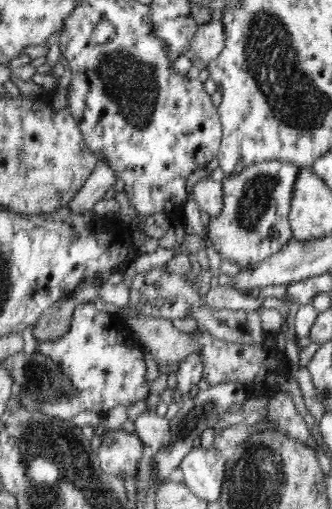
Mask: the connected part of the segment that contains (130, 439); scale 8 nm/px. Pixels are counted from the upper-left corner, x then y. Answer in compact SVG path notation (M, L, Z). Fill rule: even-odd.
M125 429L111 430L107 431L103 437L101 448L98 451L98 459L100 467L105 473L114 474L117 477L133 475L135 478L136 473L139 472L137 465L139 465L139 461L143 459L147 452L147 447L135 433L129 434Z

